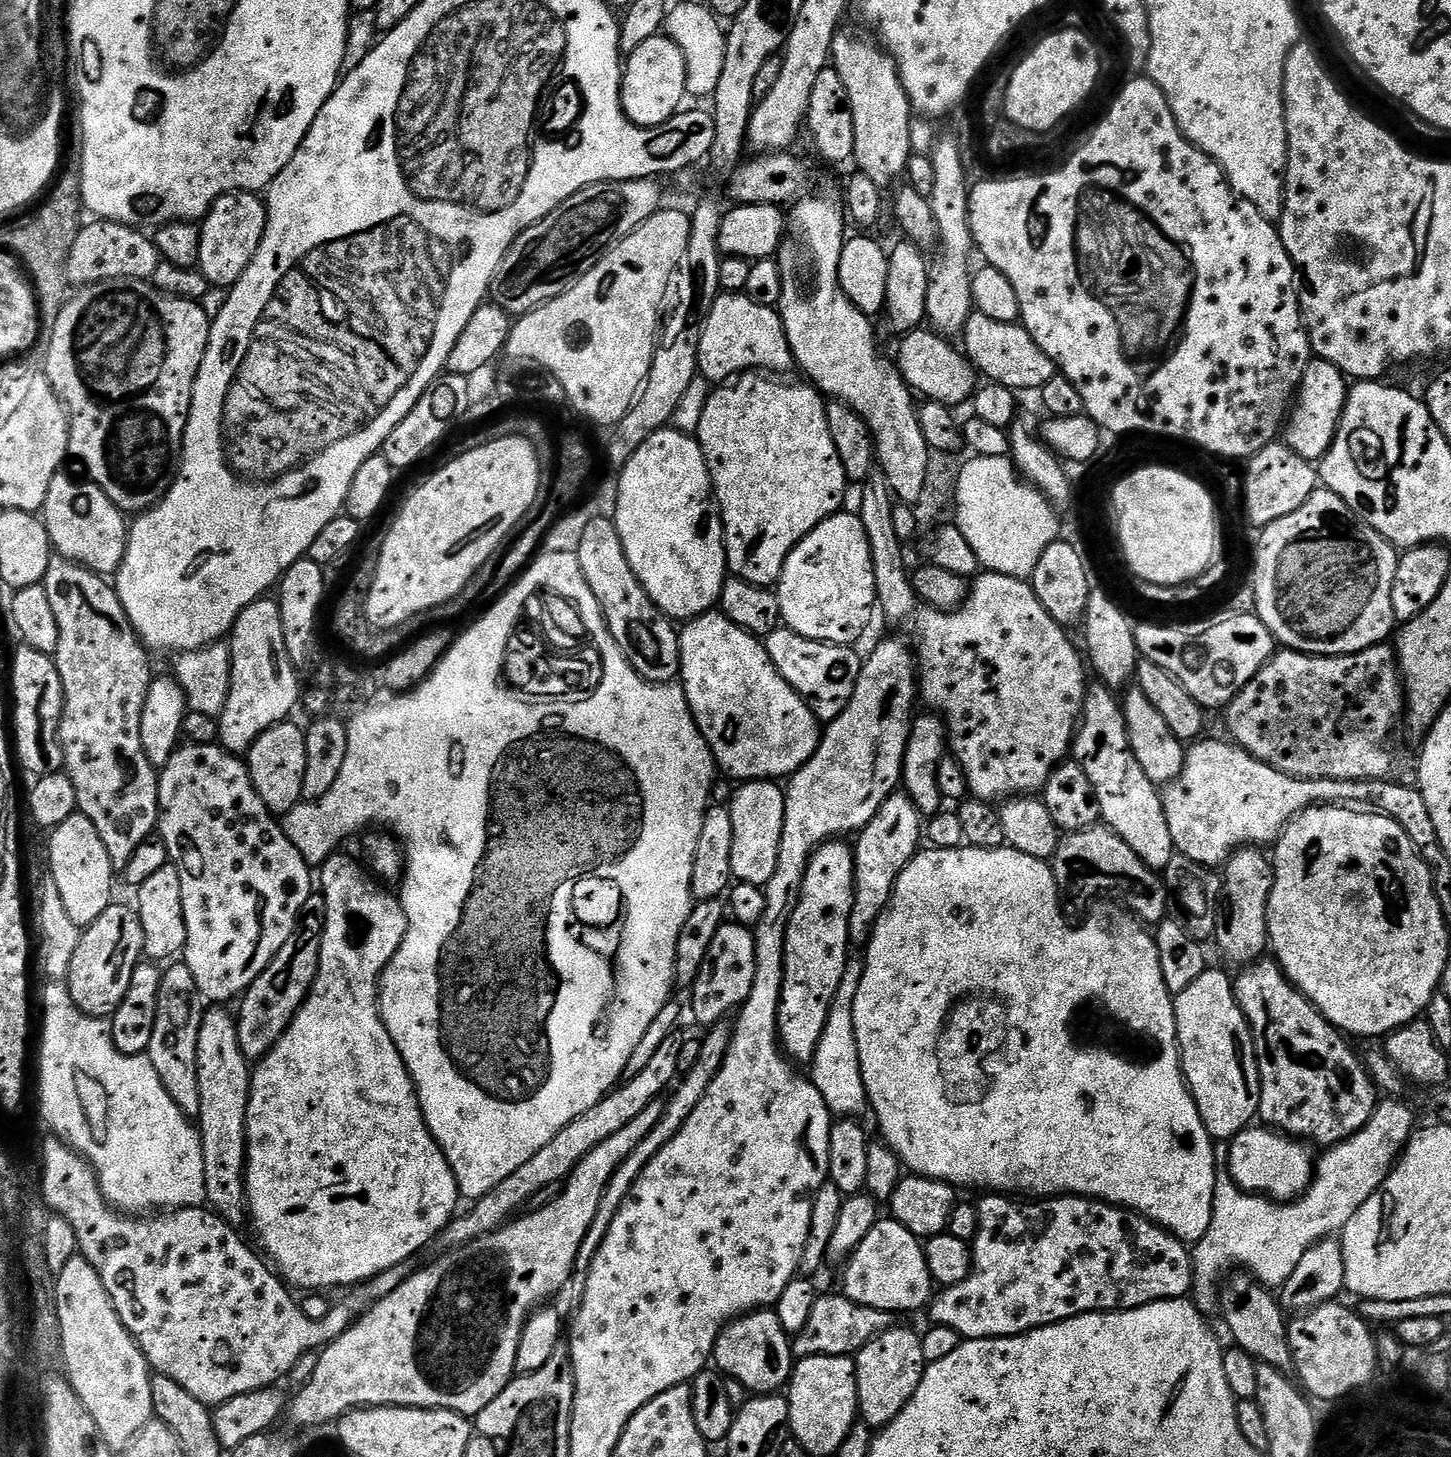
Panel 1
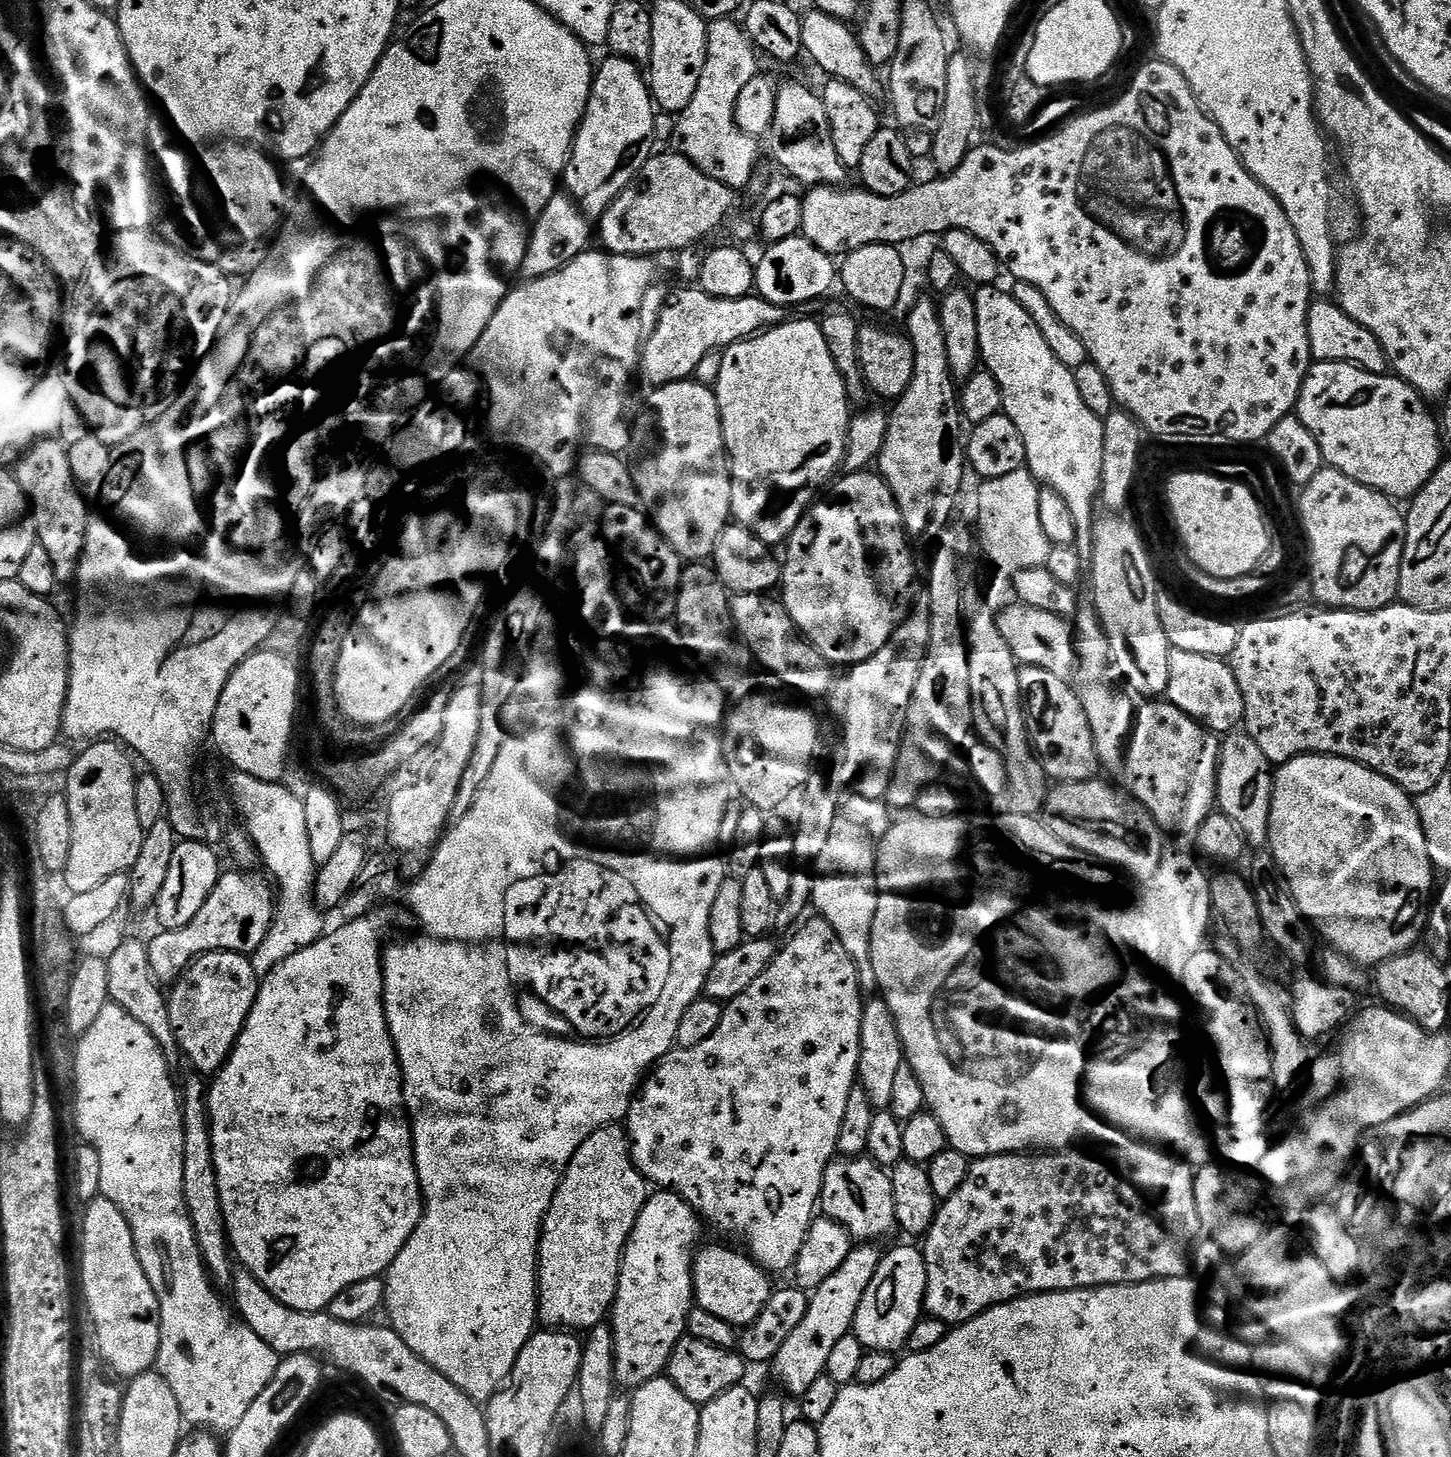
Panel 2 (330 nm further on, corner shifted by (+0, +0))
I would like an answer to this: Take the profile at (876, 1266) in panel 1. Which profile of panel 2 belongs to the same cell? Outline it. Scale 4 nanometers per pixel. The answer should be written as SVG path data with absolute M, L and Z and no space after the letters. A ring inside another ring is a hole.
M867 1155L833 1159L824 1175L818 1208L827 1219L842 1225L856 1242L880 1242L876 1240L890 1235L896 1228L891 1175Z

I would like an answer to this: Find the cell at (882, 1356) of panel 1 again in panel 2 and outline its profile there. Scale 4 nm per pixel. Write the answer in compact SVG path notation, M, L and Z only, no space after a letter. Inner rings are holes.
M919 1247L896 1248L893 1252L885 1251L870 1286L866 1286L866 1294L862 1294L858 1314L852 1323L852 1332L858 1338L860 1345L869 1352L899 1353L899 1348L903 1349L908 1343L910 1330L914 1330L916 1323L922 1319L927 1285L926 1262L923 1251Z

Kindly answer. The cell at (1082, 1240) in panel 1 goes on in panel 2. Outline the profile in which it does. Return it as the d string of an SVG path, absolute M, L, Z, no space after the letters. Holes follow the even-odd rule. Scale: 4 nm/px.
M1143 1142L1126 1144L1105 1151L1108 1152L1105 1156L1083 1156L1082 1153L1076 1152L1080 1150L1056 1150L1051 1154L1009 1154L973 1159L966 1174L966 1182L962 1182L958 1194L939 1205L932 1228L922 1240L928 1275L924 1312L933 1320L940 1320L949 1326L959 1326L975 1316L980 1316L986 1309L1008 1304L1019 1296L1038 1296L1041 1292L1069 1292L1083 1288L1101 1288L1111 1284L1137 1284L1147 1280L1188 1276L1190 1253L1202 1232L1198 1206L1194 1202L1196 1178L1193 1165L1160 1146Z

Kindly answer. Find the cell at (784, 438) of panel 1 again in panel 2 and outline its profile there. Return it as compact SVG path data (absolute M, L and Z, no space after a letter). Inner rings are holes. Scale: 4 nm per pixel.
M789 318L779 324L777 328L770 328L758 336L751 336L749 340L740 340L736 344L731 344L728 348L723 349L723 354L722 370L716 379L714 391L722 418L724 449L728 451L728 462L732 470L732 516L735 523L746 525L755 536L762 538L762 542L780 546L787 541L789 534L796 529L805 512L821 495L820 488L827 489L833 483L837 473L841 471L844 463L844 451L848 445L850 423L848 391L844 385L842 374L838 374L838 366L834 366L834 358L830 358L830 346L826 346L826 338L822 338L822 330L815 319L795 320L795 318Z

